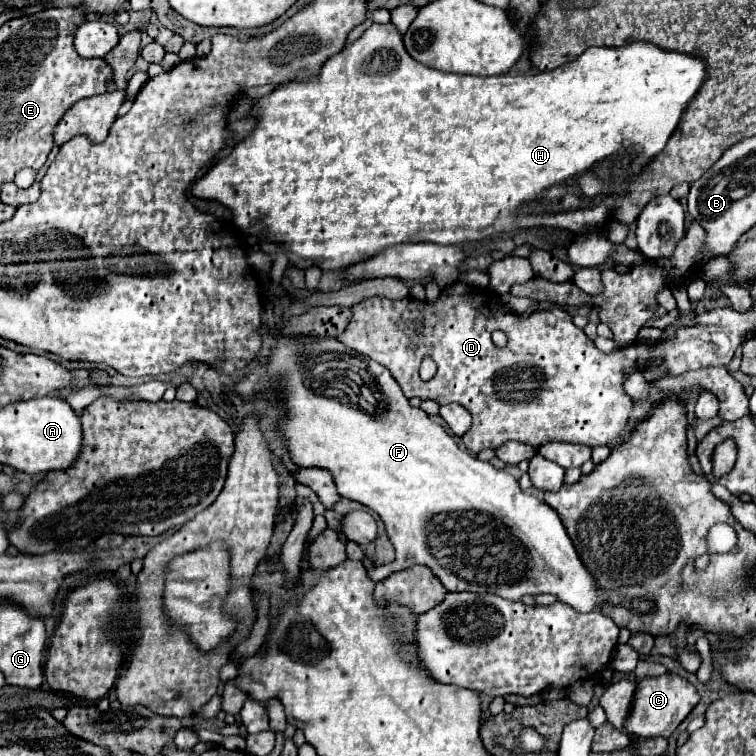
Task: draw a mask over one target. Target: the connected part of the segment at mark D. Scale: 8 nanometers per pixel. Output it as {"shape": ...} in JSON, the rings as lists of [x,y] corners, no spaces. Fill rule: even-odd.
{"shape":[[[454,282],[452,286],[444,288],[434,302],[422,302],[412,296],[402,300],[378,296],[366,298],[352,306],[352,320],[338,340],[386,366],[406,398],[418,396],[420,400],[436,400],[438,404],[456,402],[464,406],[472,414],[472,428],[462,436],[462,442],[474,454],[486,448],[496,450],[508,440],[526,442],[532,446],[542,446],[546,442],[580,442],[592,448],[616,440],[628,424],[632,410],[632,400],[622,382],[630,372],[646,366],[654,348],[648,342],[638,342],[612,354],[602,354],[584,334],[584,330],[574,326],[572,316],[564,308],[552,306],[546,310],[536,310],[530,316],[518,316],[504,306],[494,290],[464,282]],[[494,330],[502,330],[508,336],[508,344],[504,348],[494,346],[490,336]],[[426,356],[430,356],[438,366],[436,376],[428,382],[418,376],[420,362]]]}

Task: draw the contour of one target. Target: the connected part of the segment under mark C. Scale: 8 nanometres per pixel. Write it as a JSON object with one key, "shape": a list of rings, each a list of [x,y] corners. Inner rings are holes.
{"shape":[[[676,674],[644,678],[638,682],[632,712],[626,720],[626,732],[636,738],[654,738],[654,736],[668,738],[678,728],[678,724],[690,714],[690,710],[698,704],[698,700],[700,700],[698,690],[686,678],[680,678]]]}

